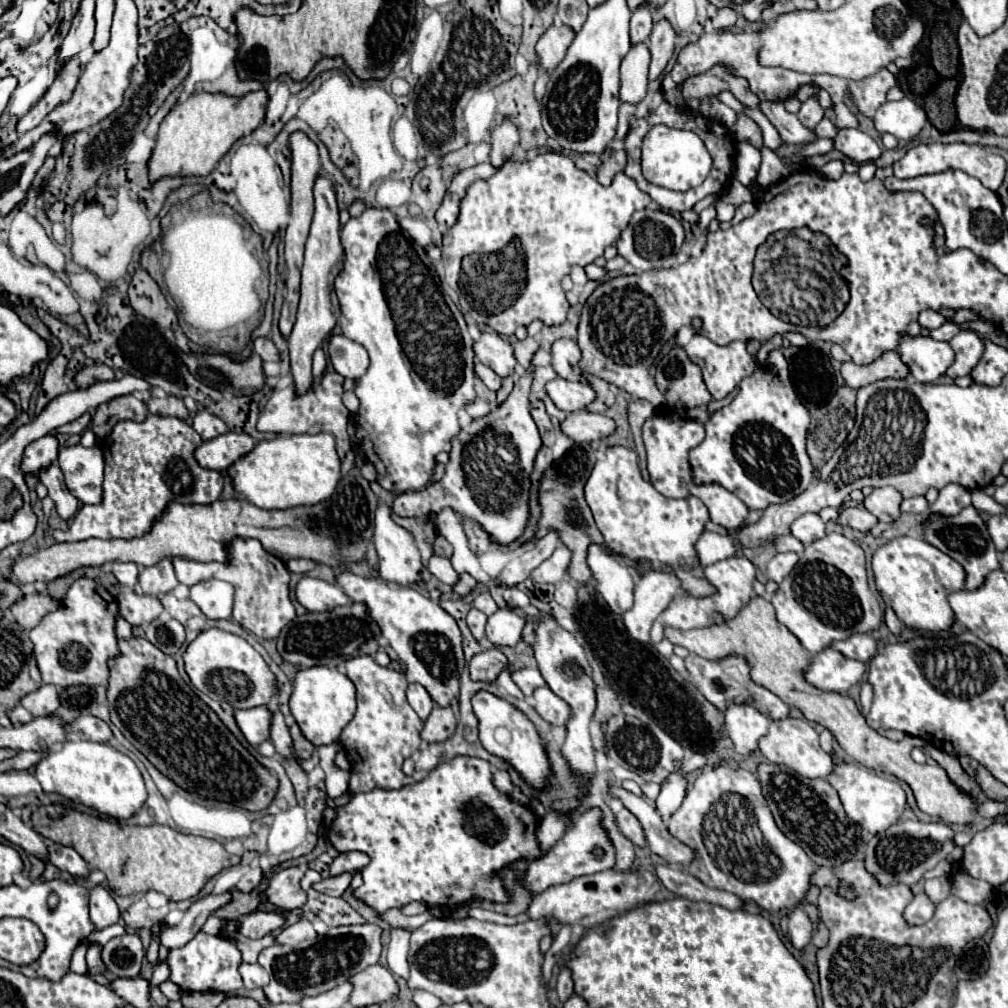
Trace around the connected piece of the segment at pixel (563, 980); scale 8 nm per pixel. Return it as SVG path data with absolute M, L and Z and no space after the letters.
M562 967L560 975L558 975L558 997L560 997L560 1003L564 1003L568 997L572 997L574 993L574 983L570 979L570 971L566 967Z

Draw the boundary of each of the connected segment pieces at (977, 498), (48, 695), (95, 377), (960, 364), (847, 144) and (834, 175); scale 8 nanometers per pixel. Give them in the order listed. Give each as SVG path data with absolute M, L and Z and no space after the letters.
M976 489L972 493L972 505L974 505L976 511L984 511L984 513L990 513L990 515L1000 515L1006 509L1004 505L996 503L992 497L988 497L982 489Z
M42 685L40 689L28 693L22 699L22 707L26 707L34 717L44 717L52 715L60 707L58 691L54 685Z
M92 365L92 367L84 367L82 371L76 373L74 381L80 389L86 389L94 383L100 383L100 381L112 381L114 379L114 371L108 367L108 365Z
M960 331L950 339L950 345L956 353L956 361L954 365L948 369L948 377L956 379L956 377L964 377L970 375L972 369L978 365L982 353L984 353L984 343L980 339L980 335L976 331Z
M842 129L834 139L834 147L858 164L876 160L882 153L878 143L860 129Z
M828 161L826 165L822 165L820 173L822 173L826 179L838 179L838 177L844 173L842 161Z

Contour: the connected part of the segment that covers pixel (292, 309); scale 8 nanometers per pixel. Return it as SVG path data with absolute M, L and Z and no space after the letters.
M294 133L290 135L290 149L292 149L292 203L290 203L290 223L286 229L286 237L284 237L284 257L286 257L286 267L288 267L288 279L286 279L286 299L282 305L282 315L280 315L280 331L282 335L288 337L288 333L292 331L294 319L296 319L296 309L298 309L298 299L300 299L300 263L304 257L304 243L310 231L310 223L312 223L312 213L314 213L314 197L312 197L312 189L314 189L314 181L318 179L322 165L320 165L320 155L318 155L318 147L304 135L304 133Z

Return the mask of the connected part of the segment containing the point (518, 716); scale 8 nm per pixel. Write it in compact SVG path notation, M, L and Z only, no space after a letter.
M480 691L478 695L474 695L472 707L474 707L476 717L480 719L478 729L480 729L480 741L482 741L484 749L510 761L532 787L542 789L550 775L550 763L548 763L548 757L544 751L544 741L536 733L534 725L528 721L528 717L522 711L518 711L516 707L512 707L508 701L496 697L488 691Z

